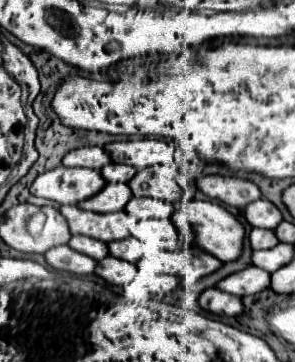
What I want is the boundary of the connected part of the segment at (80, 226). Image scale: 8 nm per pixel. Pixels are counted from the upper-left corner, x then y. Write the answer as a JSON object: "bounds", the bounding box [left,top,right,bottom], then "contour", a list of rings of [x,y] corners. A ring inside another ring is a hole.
{"bounds":[59,205,129,243],"contour":[[[63,205],[59,211],[65,215],[73,235],[89,235],[105,243],[129,237],[129,215],[125,211],[93,213],[77,205]]]}

